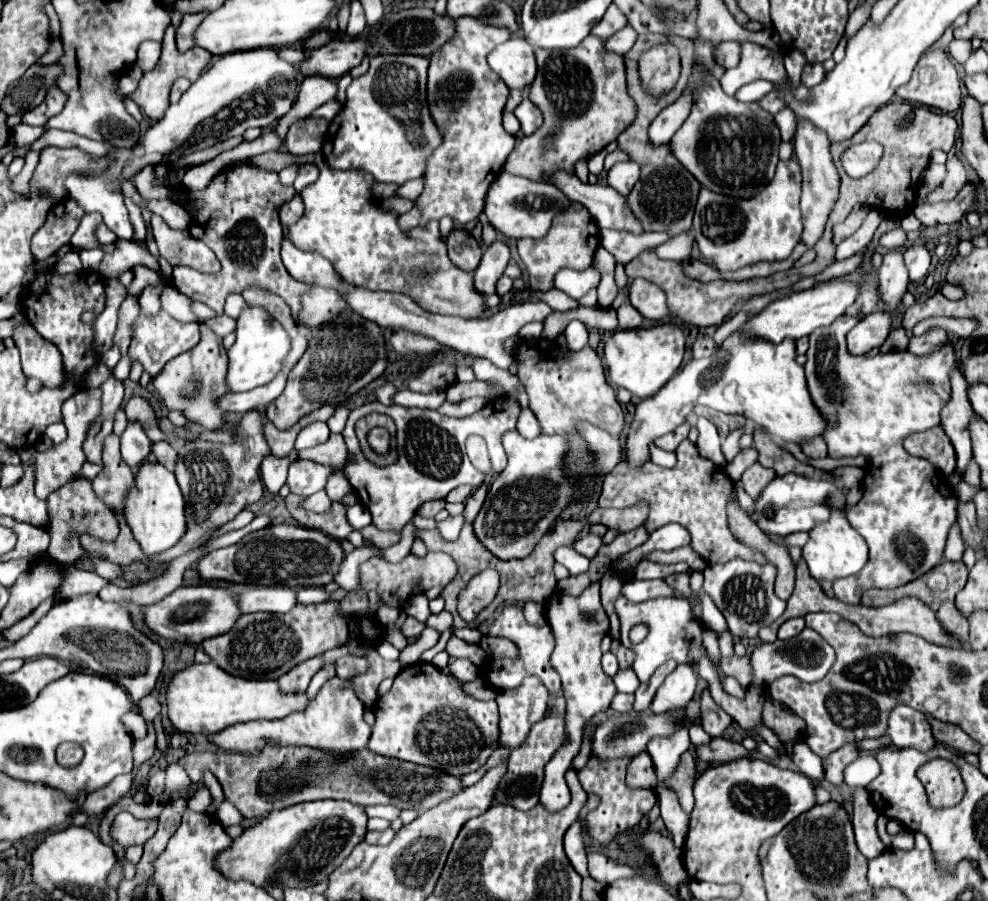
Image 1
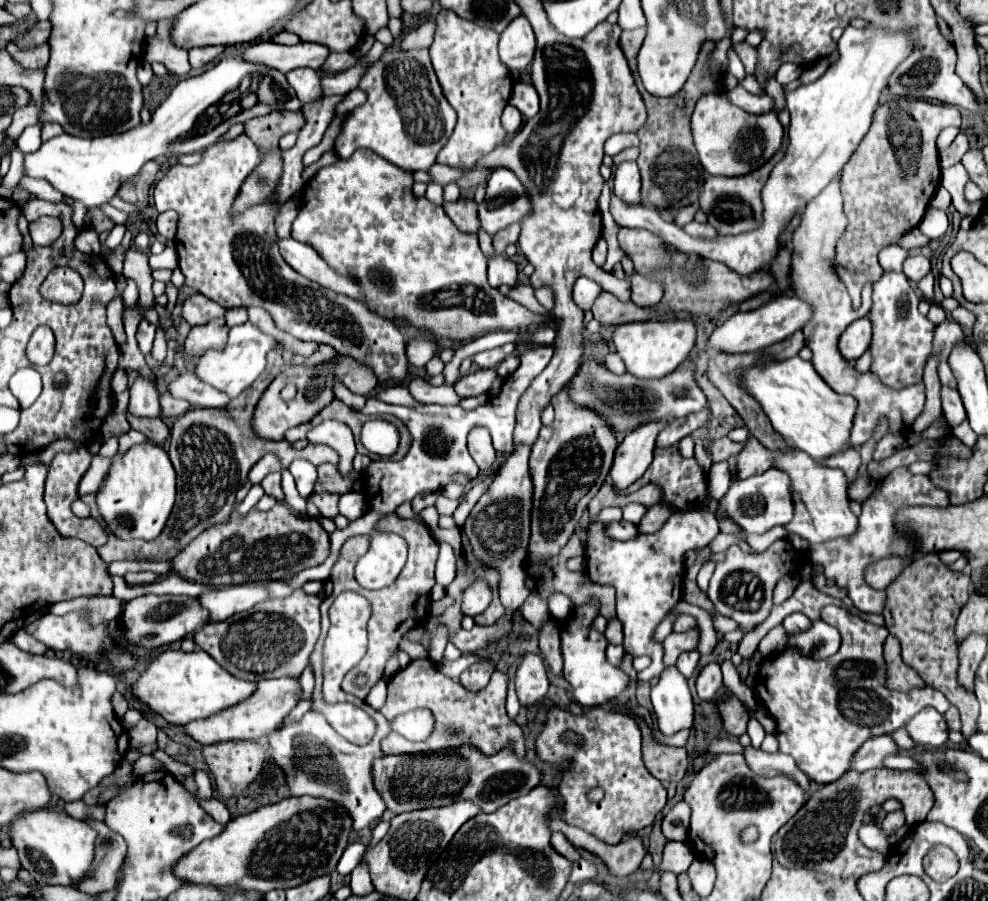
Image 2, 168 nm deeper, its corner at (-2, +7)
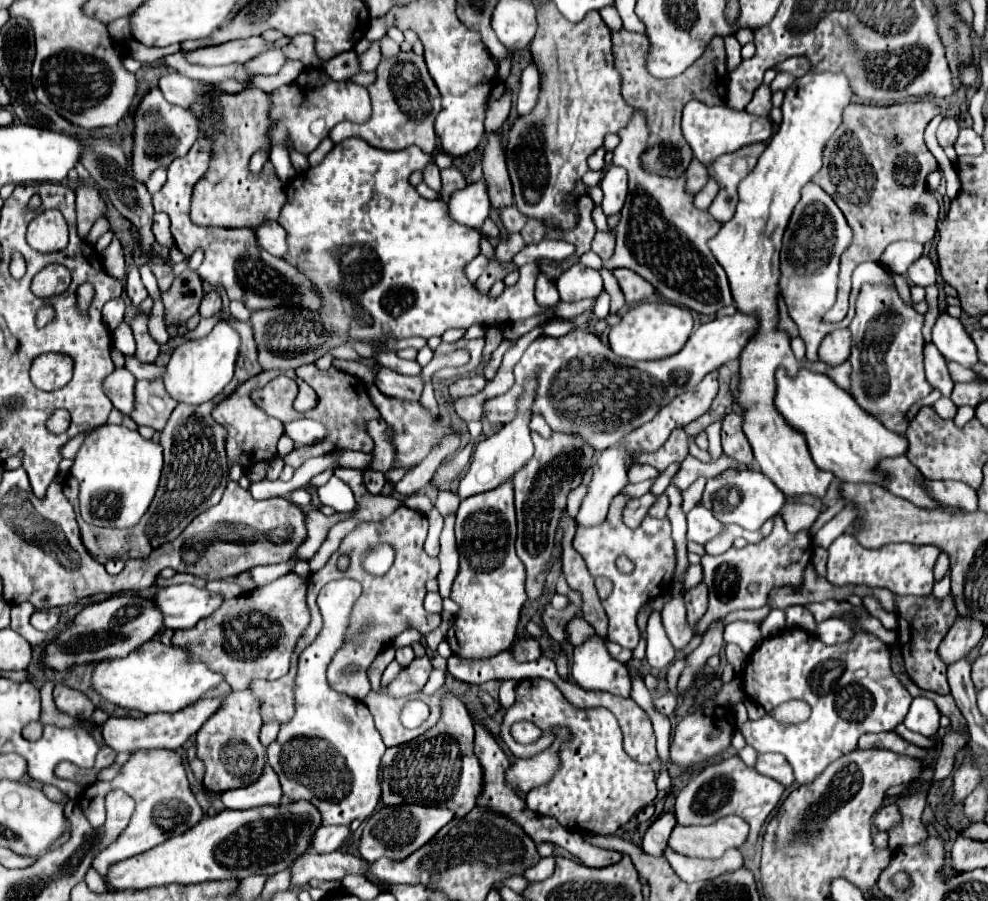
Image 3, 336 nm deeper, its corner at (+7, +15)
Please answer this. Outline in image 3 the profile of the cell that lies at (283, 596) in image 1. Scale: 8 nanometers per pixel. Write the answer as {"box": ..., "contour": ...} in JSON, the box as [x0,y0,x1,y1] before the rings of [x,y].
{"box":[155,585,223,629],"contour":[[[171,585],[155,593],[159,607],[163,609],[165,627],[187,629],[193,627],[203,617],[209,617],[219,609],[223,597],[211,593],[209,589],[199,589],[195,585]]]}

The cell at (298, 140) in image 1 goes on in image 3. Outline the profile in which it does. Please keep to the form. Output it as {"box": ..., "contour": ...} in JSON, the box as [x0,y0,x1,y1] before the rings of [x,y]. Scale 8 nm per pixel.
{"box":[191,89,287,229],"contour":[[[247,89],[247,93],[239,93],[239,97],[227,97],[227,93],[207,93],[191,113],[203,121],[203,133],[213,137],[213,133],[223,133],[227,137],[227,145],[223,145],[223,153],[211,161],[211,173],[201,177],[199,185],[195,185],[193,201],[191,201],[191,219],[195,225],[205,227],[251,227],[257,229],[265,221],[277,221],[283,205],[287,203],[283,183],[275,173],[270,160],[263,165],[259,175],[251,175],[247,165],[253,153],[271,147],[269,129],[271,121],[271,99],[261,89]]]}

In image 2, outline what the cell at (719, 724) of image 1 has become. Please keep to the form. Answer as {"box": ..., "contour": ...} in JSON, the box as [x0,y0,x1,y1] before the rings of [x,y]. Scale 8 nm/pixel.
{"box":[696,663,722,701],"contour":[[[708,663],[696,677],[696,693],[702,701],[714,701],[718,689],[722,687],[722,673],[718,663]]]}

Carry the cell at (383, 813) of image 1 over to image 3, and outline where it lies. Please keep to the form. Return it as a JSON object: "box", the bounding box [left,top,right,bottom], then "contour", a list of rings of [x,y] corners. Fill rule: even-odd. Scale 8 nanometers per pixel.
{"box":[267,579,385,825],"contour":[[[353,579],[329,581],[317,605],[323,615],[323,629],[319,637],[301,653],[299,671],[295,679],[295,717],[281,725],[275,743],[267,749],[269,765],[279,775],[283,793],[289,799],[307,799],[323,813],[323,825],[351,825],[355,819],[367,819],[379,803],[379,761],[385,753],[373,717],[357,699],[337,693],[327,685],[327,665],[333,655],[345,645],[349,631],[349,615],[361,595],[361,583]],[[349,717],[349,727],[343,721]]]}

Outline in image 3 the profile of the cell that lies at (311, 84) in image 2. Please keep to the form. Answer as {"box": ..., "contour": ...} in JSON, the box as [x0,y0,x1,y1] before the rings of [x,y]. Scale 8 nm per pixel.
{"box":[245,49,287,75],"contour":[[[273,49],[271,53],[261,53],[259,57],[255,57],[255,61],[249,61],[245,65],[261,75],[277,75],[285,65],[285,61],[287,57],[281,53],[281,49]]]}

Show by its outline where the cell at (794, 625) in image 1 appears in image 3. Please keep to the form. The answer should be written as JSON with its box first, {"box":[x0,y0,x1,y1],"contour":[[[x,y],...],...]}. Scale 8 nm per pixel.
{"box":[785,605,817,633],"contour":[[[791,605],[785,609],[785,617],[787,617],[787,627],[801,627],[809,633],[813,633],[817,629],[817,623],[813,619],[813,615],[803,607],[803,605]]]}

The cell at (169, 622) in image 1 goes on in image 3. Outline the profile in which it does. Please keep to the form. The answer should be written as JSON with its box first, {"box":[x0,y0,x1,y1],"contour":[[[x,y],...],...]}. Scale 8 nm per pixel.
{"box":[45,595,163,671],"contour":[[[113,595],[91,607],[85,607],[61,637],[45,647],[45,665],[55,671],[69,669],[71,665],[127,657],[163,631],[163,613],[157,609],[153,597],[139,595]]]}

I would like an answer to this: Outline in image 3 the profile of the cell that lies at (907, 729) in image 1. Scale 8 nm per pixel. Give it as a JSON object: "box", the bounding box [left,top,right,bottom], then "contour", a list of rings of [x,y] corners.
{"box":[903,697,941,737],"contour":[[[915,697],[903,723],[907,729],[911,729],[915,733],[921,733],[925,737],[933,737],[939,729],[939,717],[941,717],[941,713],[931,699]]]}

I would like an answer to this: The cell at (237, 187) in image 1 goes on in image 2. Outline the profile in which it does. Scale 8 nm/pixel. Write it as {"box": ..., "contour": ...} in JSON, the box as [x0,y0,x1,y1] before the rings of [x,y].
{"box":[154,95,408,385],"contour":[[[344,95],[322,97],[312,105],[304,105],[304,129],[298,133],[298,141],[292,149],[282,151],[284,173],[280,185],[266,205],[256,205],[234,221],[228,219],[228,211],[234,203],[238,189],[246,175],[260,163],[262,155],[248,135],[240,135],[228,143],[216,143],[202,151],[202,161],[192,167],[170,167],[168,173],[154,187],[154,203],[158,213],[174,209],[178,213],[176,251],[180,257],[180,269],[186,277],[186,285],[210,297],[224,309],[260,305],[266,309],[274,325],[302,341],[318,341],[334,347],[338,353],[348,353],[356,361],[364,361],[372,373],[376,373],[378,385],[394,381],[402,385],[408,377],[408,359],[404,355],[404,337],[392,321],[368,311],[360,301],[340,295],[328,287],[308,281],[296,273],[278,253],[278,237],[274,233],[276,205],[296,195],[302,181],[302,155],[322,141],[326,127],[330,125],[336,105]]]}

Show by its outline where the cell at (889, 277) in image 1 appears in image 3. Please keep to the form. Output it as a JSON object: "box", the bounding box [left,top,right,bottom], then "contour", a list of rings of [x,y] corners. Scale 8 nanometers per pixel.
{"box":[849,277,933,433],"contour":[[[893,277],[883,283],[865,283],[857,297],[857,315],[849,325],[853,337],[851,349],[851,395],[859,405],[875,415],[887,429],[895,433],[907,431],[905,413],[909,407],[927,397],[933,387],[925,379],[923,371],[923,315],[919,315],[909,303],[905,303],[895,287]]]}

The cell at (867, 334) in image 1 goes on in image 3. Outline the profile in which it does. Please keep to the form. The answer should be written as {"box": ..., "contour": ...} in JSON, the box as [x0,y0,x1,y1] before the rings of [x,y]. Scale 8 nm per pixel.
{"box":[819,329,851,365],"contour":[[[839,329],[831,331],[819,347],[819,357],[823,363],[829,365],[841,365],[843,361],[849,359],[851,353],[851,331],[849,329]]]}

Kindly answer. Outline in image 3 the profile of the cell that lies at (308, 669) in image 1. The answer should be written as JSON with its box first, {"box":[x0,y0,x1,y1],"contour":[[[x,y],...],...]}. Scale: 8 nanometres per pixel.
{"box":[103,697,225,751],"contour":[[[211,697],[211,699],[199,701],[199,705],[193,705],[191,709],[183,709],[179,713],[153,713],[153,715],[147,715],[145,719],[109,717],[103,725],[103,739],[115,751],[137,751],[137,749],[155,749],[155,747],[179,749],[189,737],[193,737],[203,727],[203,723],[213,713],[219,711],[223,701],[225,697]]]}

